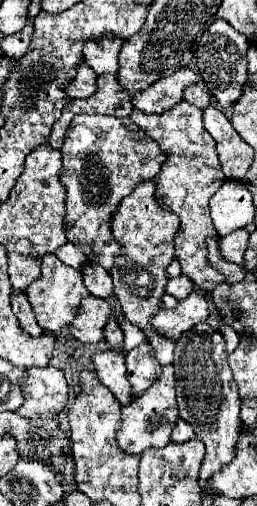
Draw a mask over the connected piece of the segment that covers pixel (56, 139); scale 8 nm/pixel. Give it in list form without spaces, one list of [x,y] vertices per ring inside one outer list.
[[[101,75],[97,79],[97,91],[89,99],[79,99],[71,101],[65,109],[61,119],[53,125],[51,133],[51,147],[61,149],[67,125],[73,115],[77,113],[99,113],[99,115],[115,115],[115,117],[125,117],[133,111],[131,105],[131,95],[119,85],[117,75]]]

